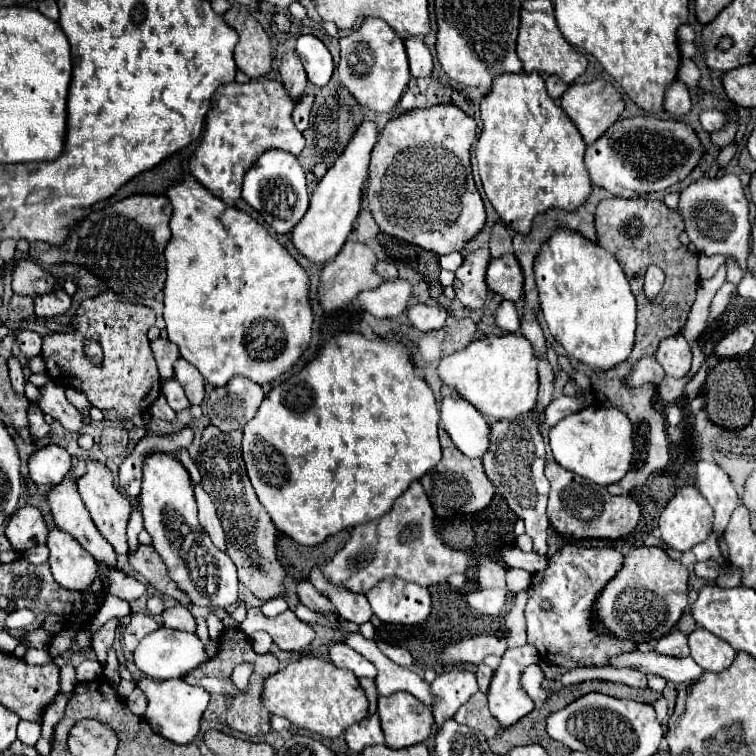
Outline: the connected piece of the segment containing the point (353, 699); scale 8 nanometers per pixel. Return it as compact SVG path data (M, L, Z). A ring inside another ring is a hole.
M304 656L264 682L262 702L270 714L282 716L292 724L316 732L324 738L340 736L348 726L362 722L368 716L366 692L350 670L336 668L328 660Z

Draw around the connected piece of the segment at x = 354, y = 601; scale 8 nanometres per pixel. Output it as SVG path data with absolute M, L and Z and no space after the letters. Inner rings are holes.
M318 566L312 568L310 582L314 584L314 588L320 594L324 594L332 602L332 606L336 608L336 612L342 620L354 622L358 626L370 620L372 610L370 610L370 604L364 594L352 594L352 590L340 590L340 586L332 586L332 582L328 582L328 578L324 578L324 574Z

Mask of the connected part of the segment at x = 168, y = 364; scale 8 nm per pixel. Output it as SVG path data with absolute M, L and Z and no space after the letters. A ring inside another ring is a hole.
M164 336L156 338L152 342L152 352L154 352L154 358L156 358L156 364L158 364L158 370L160 370L160 378L166 380L172 374L172 364L178 360L178 348Z

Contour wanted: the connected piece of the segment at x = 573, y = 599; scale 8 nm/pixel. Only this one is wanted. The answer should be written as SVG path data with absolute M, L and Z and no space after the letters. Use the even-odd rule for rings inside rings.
M566 542L556 554L548 558L548 566L542 572L532 576L530 584L530 600L526 606L526 632L528 642L538 648L540 658L548 664L558 664L566 668L576 666L604 666L612 656L620 652L630 652L636 648L632 642L622 642L616 638L608 638L590 630L592 614L590 608L606 586L606 582L622 568L622 554L612 546L602 548L586 548L576 542ZM550 600L552 610L542 612L540 602ZM572 662L588 662L588 664L572 664Z

